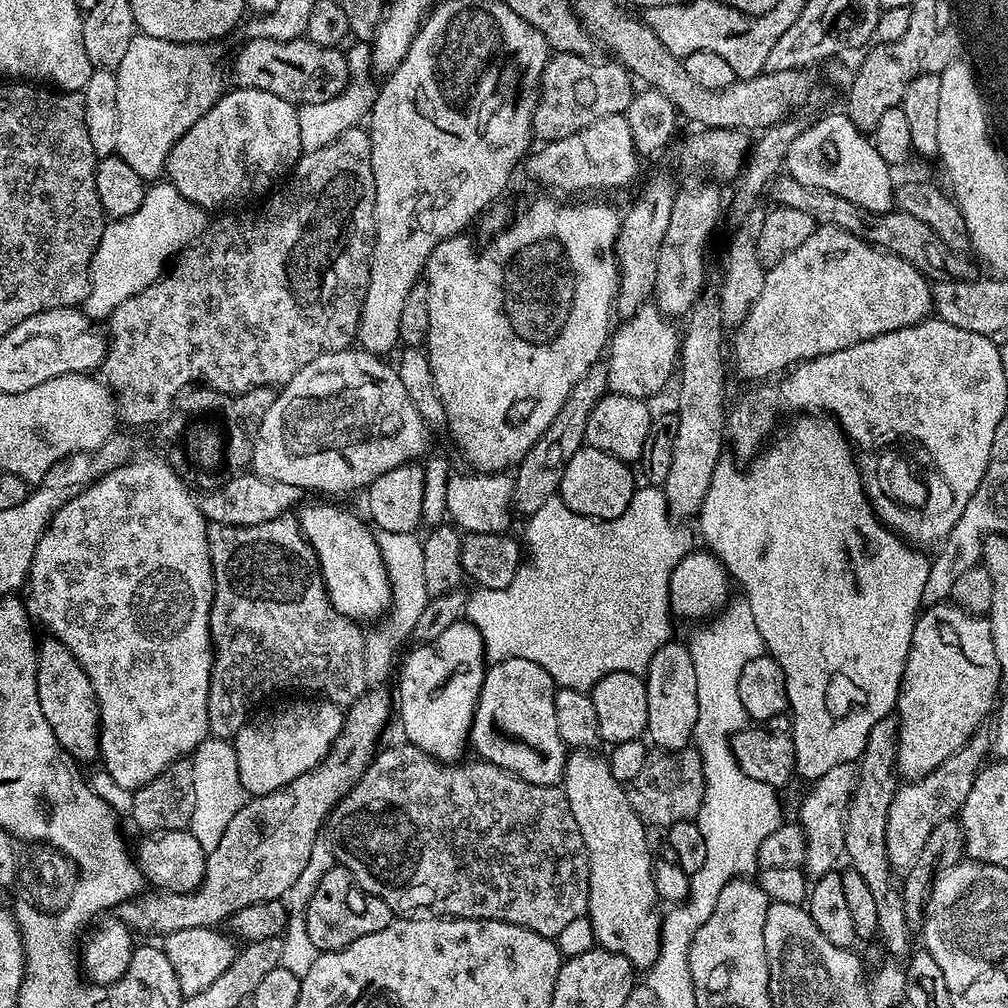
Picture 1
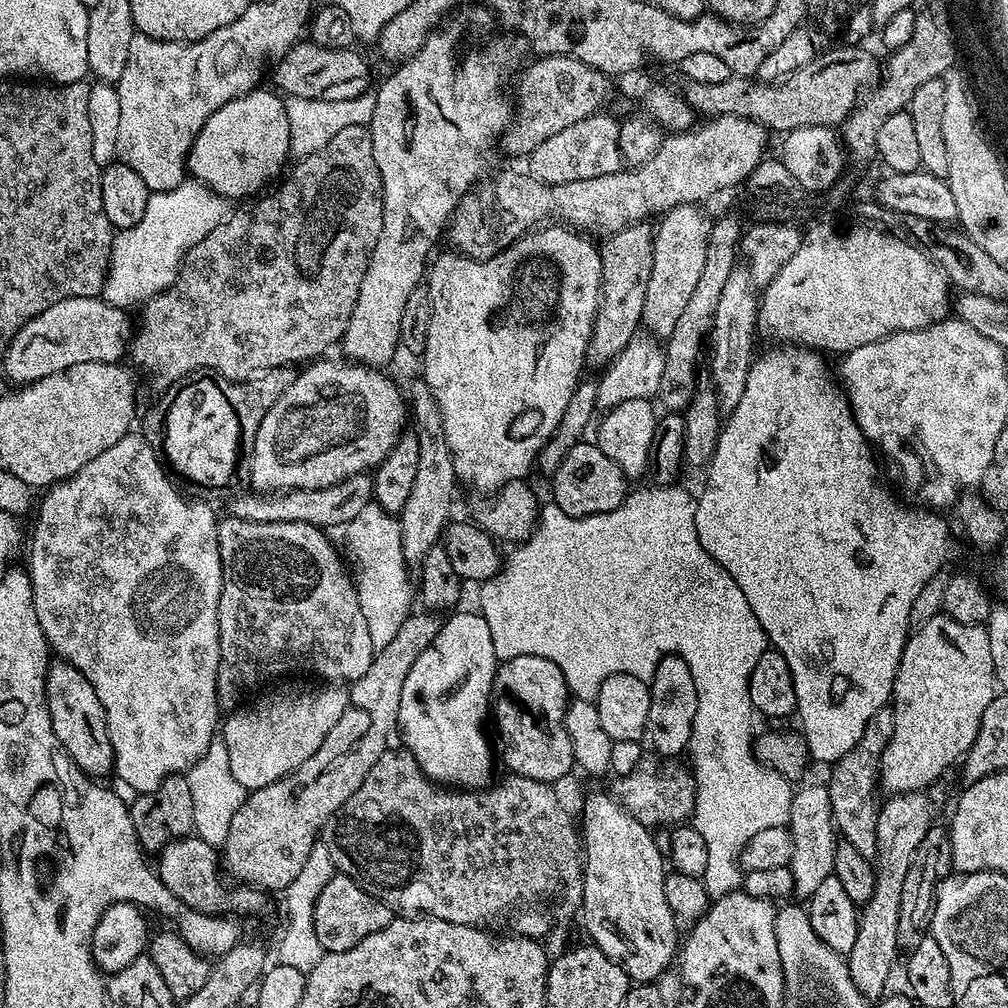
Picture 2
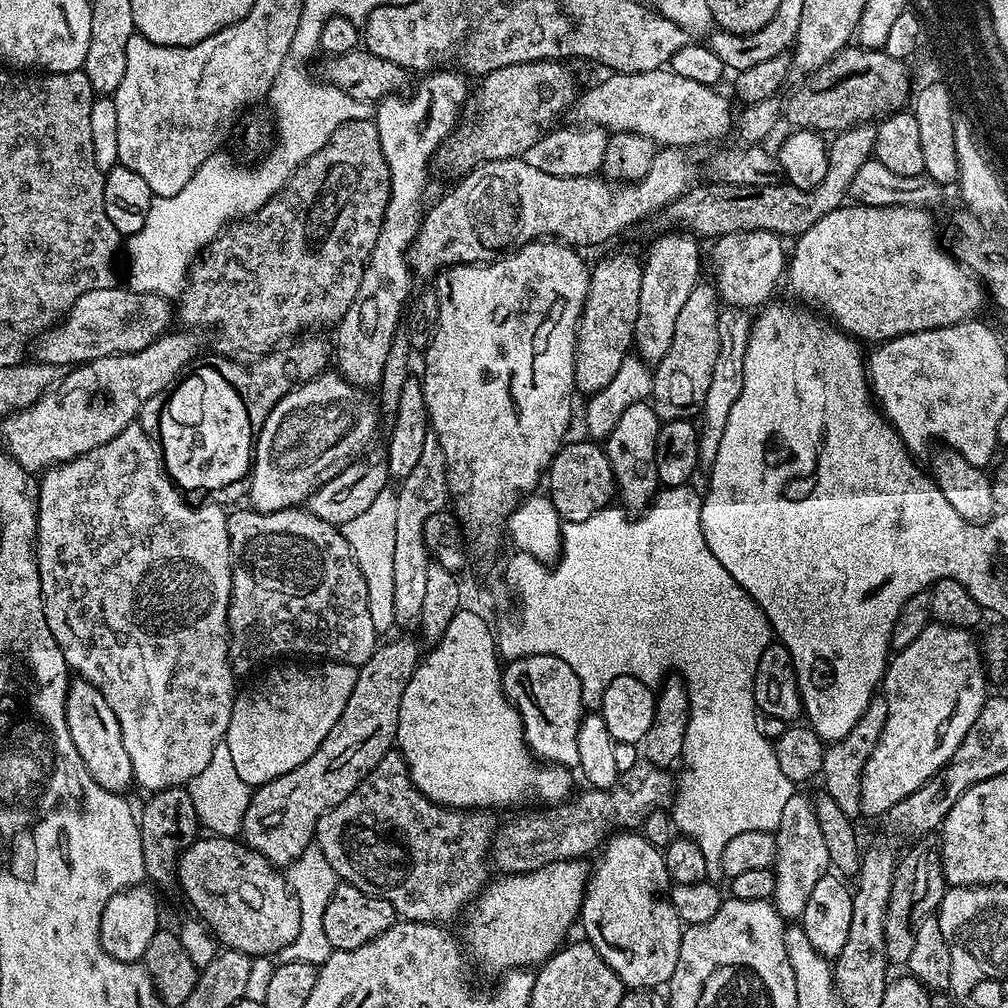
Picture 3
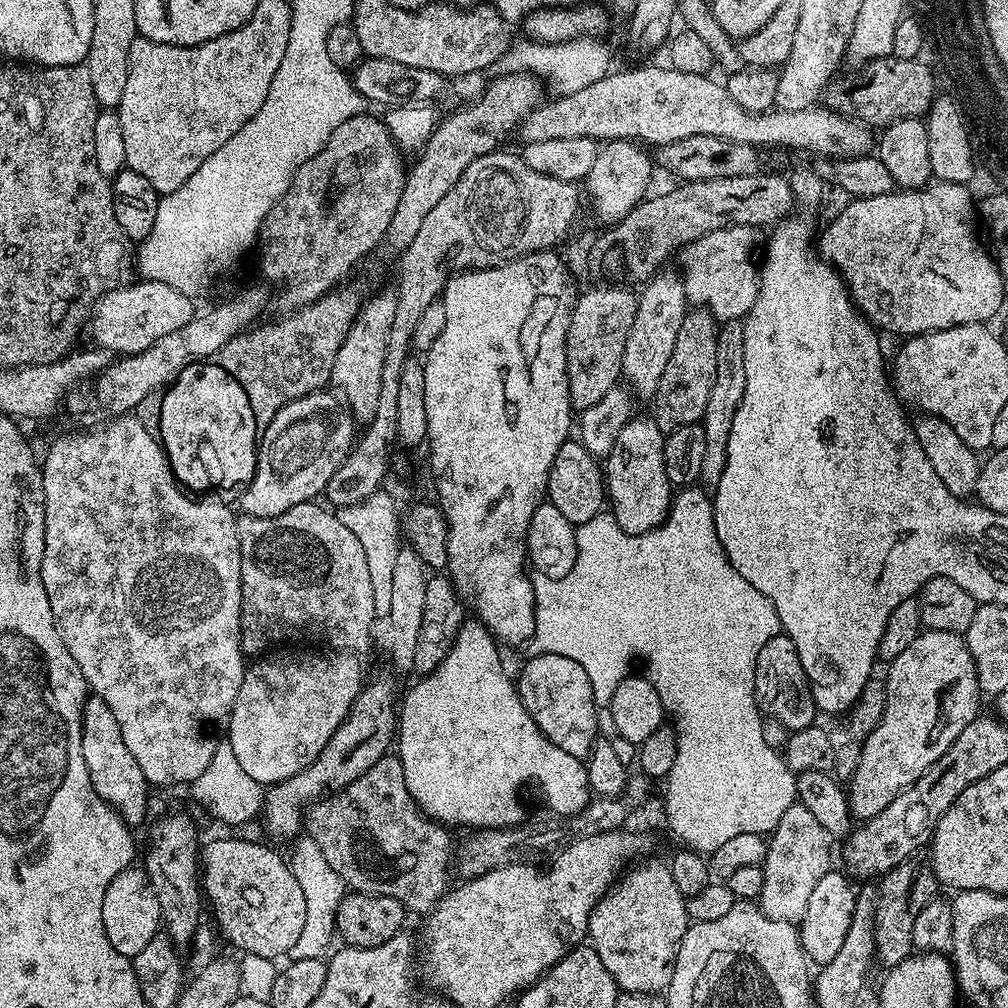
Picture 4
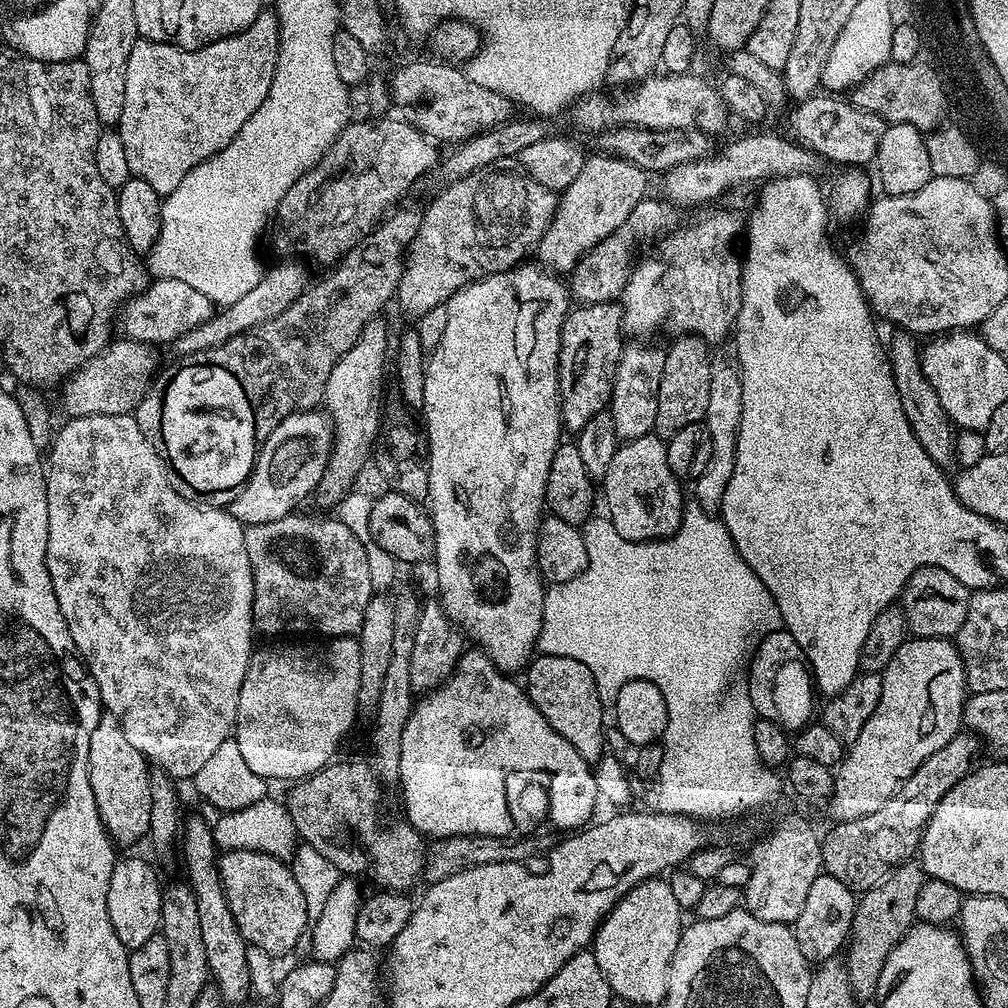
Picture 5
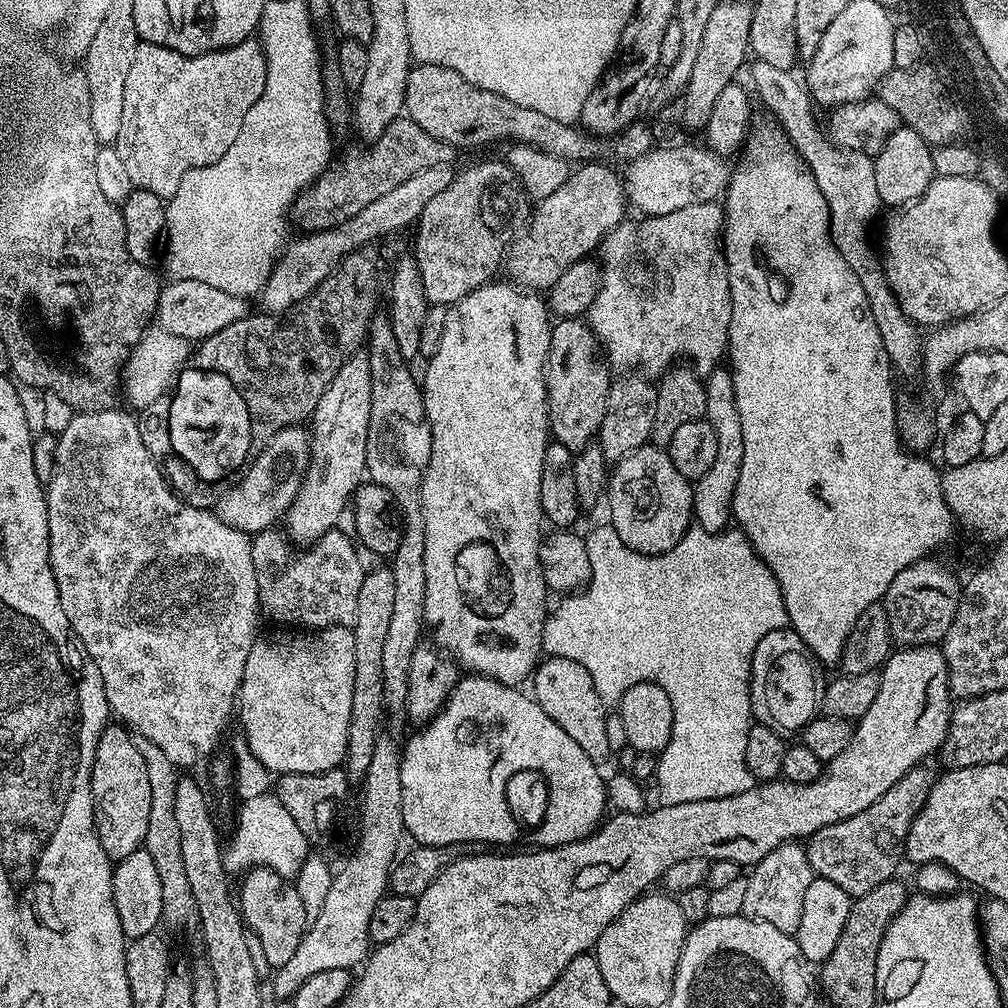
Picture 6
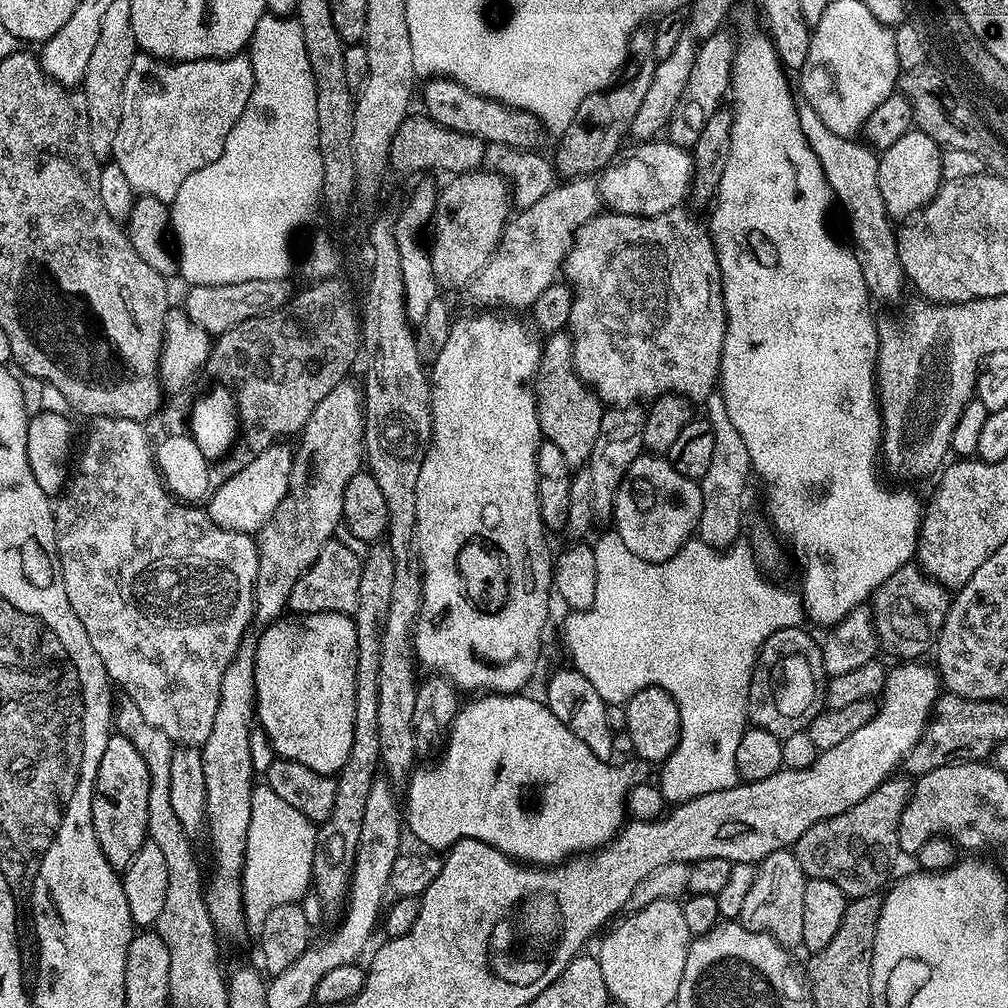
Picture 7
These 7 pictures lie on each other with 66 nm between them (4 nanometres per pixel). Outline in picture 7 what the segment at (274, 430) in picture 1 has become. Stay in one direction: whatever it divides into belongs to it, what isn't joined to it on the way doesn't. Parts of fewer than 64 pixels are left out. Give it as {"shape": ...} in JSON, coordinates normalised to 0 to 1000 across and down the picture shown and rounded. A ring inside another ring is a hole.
{"shape":[[[270,438],[267,440],[270,441],[268,441],[267,444],[260,445],[243,464],[236,465],[231,472],[224,473],[219,480],[217,477],[217,479],[213,481],[212,487],[205,493],[204,507],[206,513],[216,522],[220,522],[220,526],[245,528],[247,530],[257,529],[258,525],[264,522],[264,518],[268,518],[272,506],[276,506],[280,494],[284,494],[284,486],[288,482],[288,466],[290,465],[292,448],[289,443],[281,444],[281,442],[278,441],[281,439],[278,438]]]}

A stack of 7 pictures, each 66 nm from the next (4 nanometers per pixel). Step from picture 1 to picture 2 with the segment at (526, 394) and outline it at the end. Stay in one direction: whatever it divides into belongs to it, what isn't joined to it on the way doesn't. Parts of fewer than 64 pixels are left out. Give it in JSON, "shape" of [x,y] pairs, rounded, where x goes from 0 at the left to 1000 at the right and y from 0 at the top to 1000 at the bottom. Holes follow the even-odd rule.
{"shape":[[[540,224],[529,228],[517,238],[510,239],[502,249],[485,258],[468,258],[451,248],[443,248],[428,259],[423,270],[425,291],[429,297],[427,332],[423,334],[423,347],[419,354],[421,369],[419,375],[427,383],[438,409],[438,427],[442,427],[442,438],[446,438],[446,450],[450,454],[450,466],[457,481],[477,484],[477,489],[491,490],[508,476],[520,476],[527,464],[531,465],[538,442],[548,434],[550,427],[558,419],[562,403],[565,403],[565,391],[569,391],[577,376],[575,368],[581,365],[583,337],[587,334],[587,324],[591,309],[595,303],[595,281],[597,280],[597,256],[595,247],[582,238],[582,233],[563,224]]]}

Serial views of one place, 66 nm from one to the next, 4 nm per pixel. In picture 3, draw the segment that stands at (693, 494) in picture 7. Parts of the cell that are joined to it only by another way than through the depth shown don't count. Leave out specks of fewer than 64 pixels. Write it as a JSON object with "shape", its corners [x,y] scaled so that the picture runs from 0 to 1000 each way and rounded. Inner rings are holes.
{"shape":[[[646,400],[626,401],[621,403],[617,415],[613,415],[613,423],[609,423],[609,427],[603,433],[601,447],[605,454],[605,462],[609,466],[613,496],[620,505],[642,504],[656,483],[653,466],[649,462],[649,438],[653,438],[656,420]]]}

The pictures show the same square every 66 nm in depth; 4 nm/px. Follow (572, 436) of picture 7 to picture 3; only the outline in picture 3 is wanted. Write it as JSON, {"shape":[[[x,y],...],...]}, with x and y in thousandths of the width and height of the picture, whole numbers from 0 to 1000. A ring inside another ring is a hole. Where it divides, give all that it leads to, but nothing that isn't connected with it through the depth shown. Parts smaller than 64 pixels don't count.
{"shape":[[[607,250],[585,266],[583,295],[575,313],[575,326],[571,328],[571,350],[569,351],[569,375],[575,391],[586,391],[597,387],[613,363],[629,345],[629,323],[633,319],[633,292],[637,292],[636,255],[627,250]]]}

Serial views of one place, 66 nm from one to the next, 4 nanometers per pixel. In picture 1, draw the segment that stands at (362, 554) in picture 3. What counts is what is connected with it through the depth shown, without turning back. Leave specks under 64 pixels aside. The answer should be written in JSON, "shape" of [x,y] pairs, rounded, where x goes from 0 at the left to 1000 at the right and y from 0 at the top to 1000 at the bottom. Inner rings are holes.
{"shape":[[[376,527],[373,531],[376,548],[380,560],[384,563],[385,578],[389,583],[389,593],[383,612],[380,612],[368,625],[362,628],[361,645],[362,666],[361,675],[364,680],[377,681],[387,661],[389,651],[405,635],[415,617],[416,610],[425,600],[427,588],[423,585],[423,573],[420,572],[420,537],[408,528],[394,530],[391,527]]]}

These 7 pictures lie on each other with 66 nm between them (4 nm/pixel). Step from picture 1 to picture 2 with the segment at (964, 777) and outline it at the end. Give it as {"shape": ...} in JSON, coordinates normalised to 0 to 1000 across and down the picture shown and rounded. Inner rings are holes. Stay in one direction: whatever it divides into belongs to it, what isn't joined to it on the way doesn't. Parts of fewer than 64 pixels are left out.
{"shape":[[[926,780],[916,786],[885,788],[873,799],[869,820],[867,885],[852,902],[851,932],[847,935],[847,942],[843,942],[839,949],[847,978],[851,978],[853,985],[863,994],[872,993],[878,987],[881,967],[889,956],[889,947],[894,947],[895,944],[891,927],[895,879],[899,876],[899,867],[907,855],[909,841],[915,839],[919,823],[930,816],[929,809],[937,794],[931,783],[932,781]]]}

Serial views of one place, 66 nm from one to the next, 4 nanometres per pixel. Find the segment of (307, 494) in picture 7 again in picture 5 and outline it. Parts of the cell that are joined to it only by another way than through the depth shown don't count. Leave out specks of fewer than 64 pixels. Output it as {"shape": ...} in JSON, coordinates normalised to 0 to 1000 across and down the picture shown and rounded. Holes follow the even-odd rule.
{"shape":[[[380,316],[368,317],[361,322],[355,339],[335,355],[331,367],[327,367],[327,379],[323,379],[320,404],[329,419],[331,436],[325,461],[315,478],[312,492],[321,500],[333,502],[342,491],[350,487],[353,471],[361,459],[366,459],[371,448],[373,434],[377,431],[379,409],[377,396],[381,393],[381,360],[387,357],[385,325]]]}

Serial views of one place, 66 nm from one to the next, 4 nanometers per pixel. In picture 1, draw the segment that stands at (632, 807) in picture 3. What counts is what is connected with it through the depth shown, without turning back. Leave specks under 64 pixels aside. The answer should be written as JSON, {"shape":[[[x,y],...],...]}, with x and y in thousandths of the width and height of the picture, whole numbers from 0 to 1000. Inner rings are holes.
{"shape":[[[684,740],[668,746],[655,744],[644,749],[641,760],[637,760],[633,772],[627,774],[622,787],[629,804],[640,818],[662,819],[678,813],[689,814],[698,791],[698,765],[693,746],[689,741]]]}

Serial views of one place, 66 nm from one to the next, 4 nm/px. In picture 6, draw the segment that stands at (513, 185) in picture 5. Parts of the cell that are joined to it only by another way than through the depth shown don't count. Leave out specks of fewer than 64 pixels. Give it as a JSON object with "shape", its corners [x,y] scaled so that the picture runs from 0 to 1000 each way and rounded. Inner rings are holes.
{"shape":[[[480,159],[477,163],[468,163],[464,168],[453,170],[452,175],[433,193],[419,208],[413,229],[413,263],[419,272],[419,288],[421,297],[426,303],[438,302],[447,304],[462,296],[470,288],[485,281],[492,269],[497,269],[501,261],[504,247],[514,231],[521,225],[526,214],[526,199],[520,186],[516,184],[516,176],[503,161],[496,159]]]}

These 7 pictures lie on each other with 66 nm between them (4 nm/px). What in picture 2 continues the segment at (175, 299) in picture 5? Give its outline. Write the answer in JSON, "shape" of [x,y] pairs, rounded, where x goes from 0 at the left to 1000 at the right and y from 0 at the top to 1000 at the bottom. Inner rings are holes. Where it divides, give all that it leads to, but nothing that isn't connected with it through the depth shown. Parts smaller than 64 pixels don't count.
{"shape":[[[70,294],[54,300],[54,304],[42,308],[42,312],[30,315],[30,319],[20,324],[2,355],[4,369],[13,377],[13,382],[23,383],[46,375],[50,371],[58,371],[58,367],[77,363],[77,359],[114,361],[122,358],[133,332],[133,317],[132,314],[130,317],[127,313],[124,307],[105,301],[99,294]]]}

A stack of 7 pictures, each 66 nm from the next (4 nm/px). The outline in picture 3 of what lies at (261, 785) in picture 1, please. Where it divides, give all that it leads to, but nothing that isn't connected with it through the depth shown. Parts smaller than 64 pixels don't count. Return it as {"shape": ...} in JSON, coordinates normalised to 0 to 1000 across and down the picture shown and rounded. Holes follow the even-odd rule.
{"shape":[[[310,657],[307,663],[297,663],[294,659],[286,659],[283,663],[270,663],[263,669],[262,675],[250,679],[246,684],[235,686],[230,695],[228,720],[224,737],[228,744],[228,753],[236,763],[236,772],[240,772],[243,780],[257,780],[292,764],[292,760],[300,760],[315,740],[319,740],[319,732],[327,728],[331,716],[339,712],[339,704],[343,704],[343,696],[347,696],[347,688],[351,685],[354,664],[348,659],[332,657]]]}

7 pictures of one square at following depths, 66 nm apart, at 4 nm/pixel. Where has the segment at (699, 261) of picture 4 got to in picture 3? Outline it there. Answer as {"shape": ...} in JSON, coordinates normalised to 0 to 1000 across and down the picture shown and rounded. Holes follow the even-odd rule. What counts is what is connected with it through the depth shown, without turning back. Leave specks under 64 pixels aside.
{"shape":[[[744,228],[743,230],[725,230],[709,235],[706,246],[706,266],[710,269],[708,281],[714,297],[719,303],[750,308],[761,303],[767,297],[770,277],[780,270],[779,239],[769,230]]]}

